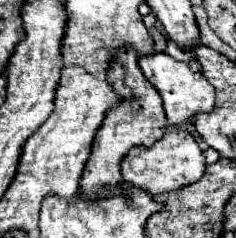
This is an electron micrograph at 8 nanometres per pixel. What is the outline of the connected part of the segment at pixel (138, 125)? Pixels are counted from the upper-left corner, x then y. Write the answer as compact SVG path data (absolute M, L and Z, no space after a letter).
M127 47L125 51L119 51L115 57L117 59L113 59L113 65L109 67L109 83L123 97L123 103L105 115L105 121L95 135L91 155L85 163L85 169L83 169L81 181L79 181L79 195L89 201L109 197L109 195L113 195L115 189L121 189L125 185L123 175L119 171L121 159L129 153L131 147L137 147L137 145L151 147L167 131L165 129L167 119L165 119L161 97L159 97L157 89L141 73L135 51L131 47Z

